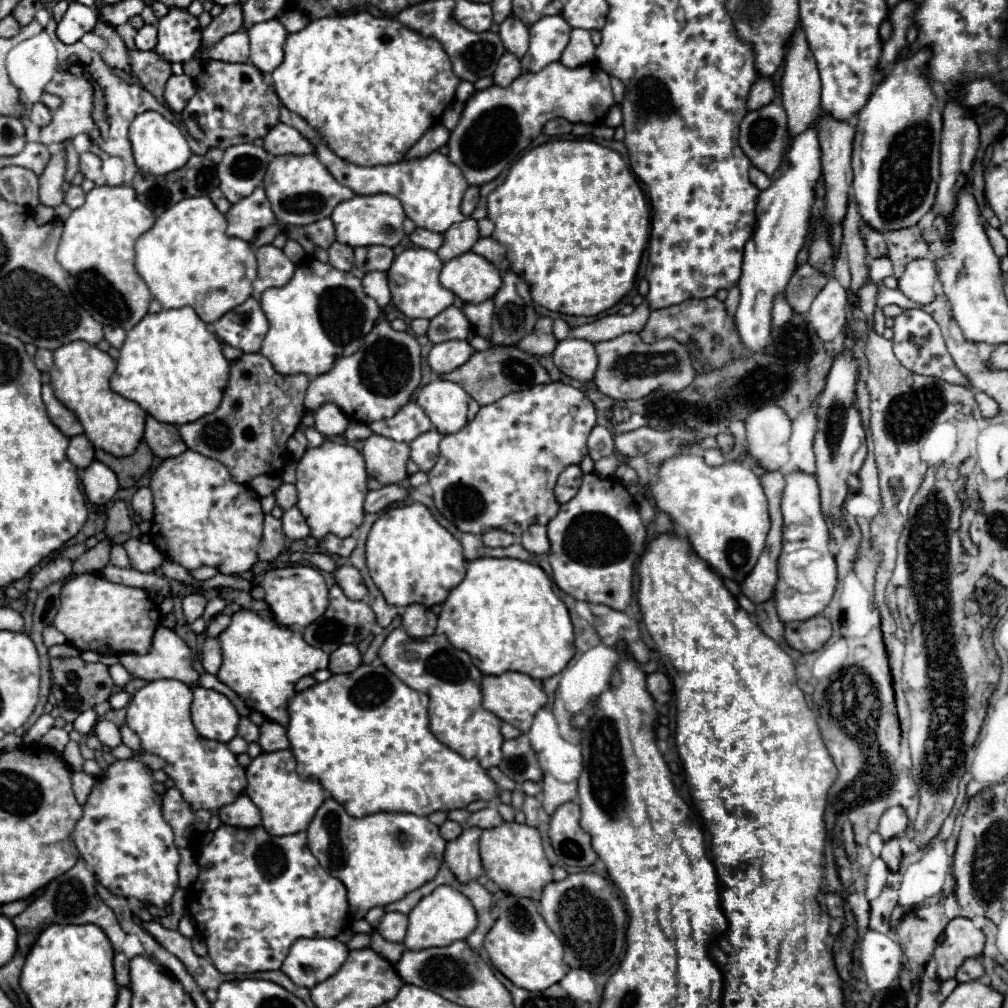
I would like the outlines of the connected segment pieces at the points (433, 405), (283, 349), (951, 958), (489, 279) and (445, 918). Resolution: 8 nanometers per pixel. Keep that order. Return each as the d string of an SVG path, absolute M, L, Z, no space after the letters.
M433 380L417 394L417 404L443 434L459 432L467 424L467 402L469 394L449 380Z
M315 258L299 264L289 284L265 290L261 308L269 320L261 354L283 376L319 376L329 372L337 358L351 356L361 348L363 338L381 318L381 308L363 292L359 278Z
M953 918L935 948L939 980L955 978L957 968L969 960L979 958L985 948L985 934L969 918Z
M465 252L443 264L439 282L465 304L479 304L493 298L501 288L501 274L483 256Z
M439 886L429 896L419 900L419 904L409 912L409 928L405 936L405 948L431 948L431 946L447 946L455 940L465 940L477 924L475 908L467 896L463 896L457 888Z

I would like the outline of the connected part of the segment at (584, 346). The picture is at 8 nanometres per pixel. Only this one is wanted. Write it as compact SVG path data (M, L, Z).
M567 338L557 344L553 350L553 364L567 376L589 382L595 376L597 368L597 354L595 346L587 340Z

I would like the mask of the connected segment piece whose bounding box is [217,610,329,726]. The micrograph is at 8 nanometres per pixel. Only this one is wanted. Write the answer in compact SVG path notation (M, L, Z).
M239 610L231 616L231 624L219 634L223 664L217 678L227 684L249 710L261 712L267 720L287 726L287 700L295 694L299 678L327 668L329 654L321 648L311 648L299 630L279 626L273 620L263 620L251 610Z

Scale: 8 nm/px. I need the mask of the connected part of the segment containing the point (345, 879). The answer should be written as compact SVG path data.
M333 798L321 804L309 824L307 844L311 854L319 860L319 864L323 864L323 870L345 884L353 918L359 920L365 916L373 928L385 914L383 908L373 906L397 902L425 882L433 880L439 872L447 846L439 834L439 828L431 824L429 818L399 812L377 812L371 816L353 818Z

